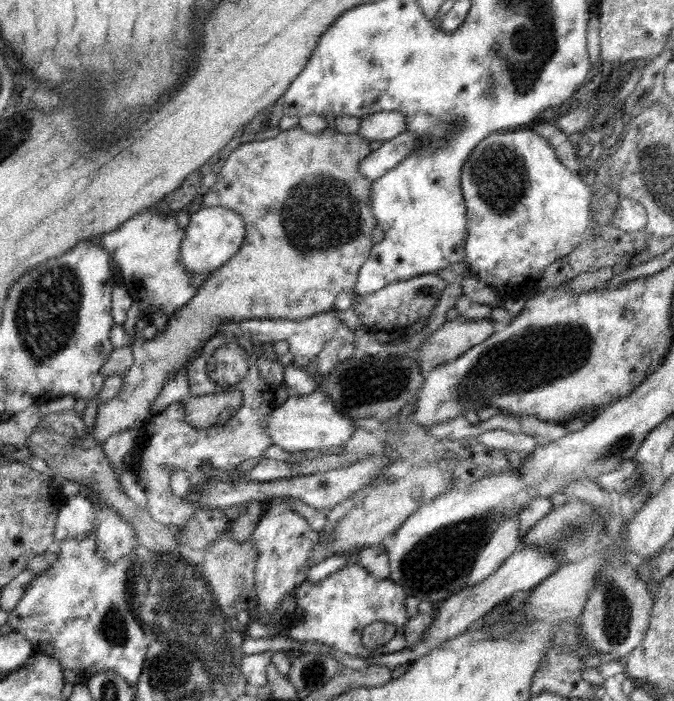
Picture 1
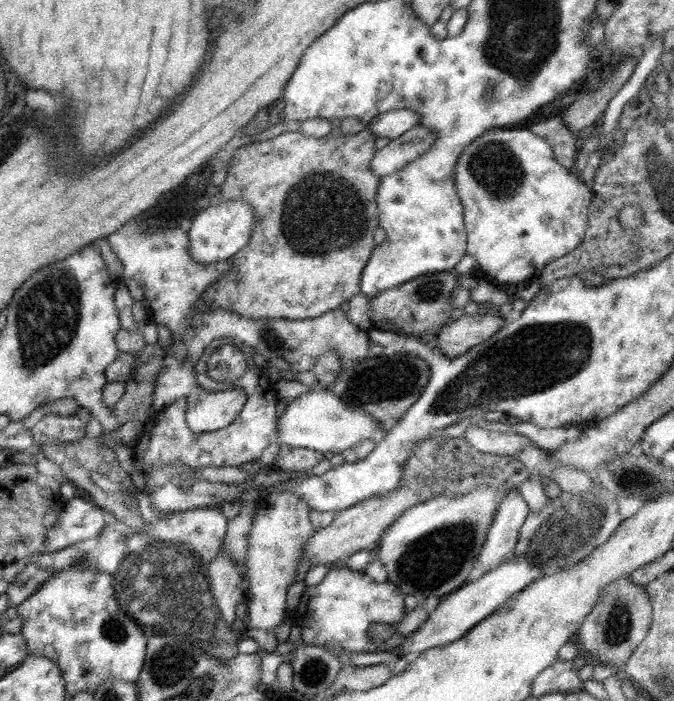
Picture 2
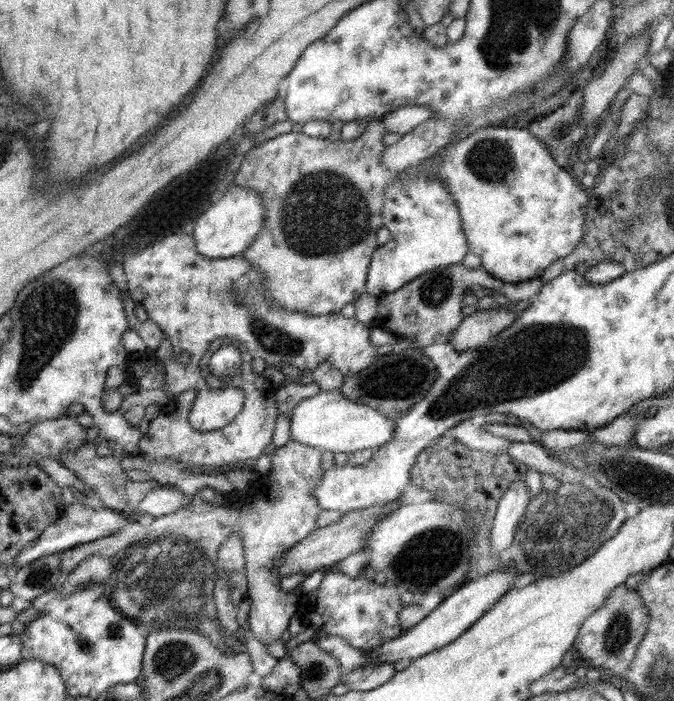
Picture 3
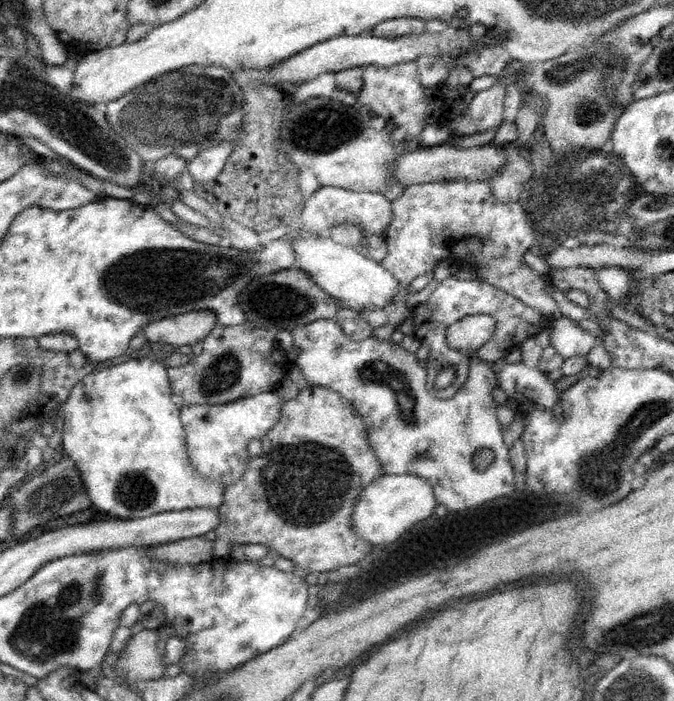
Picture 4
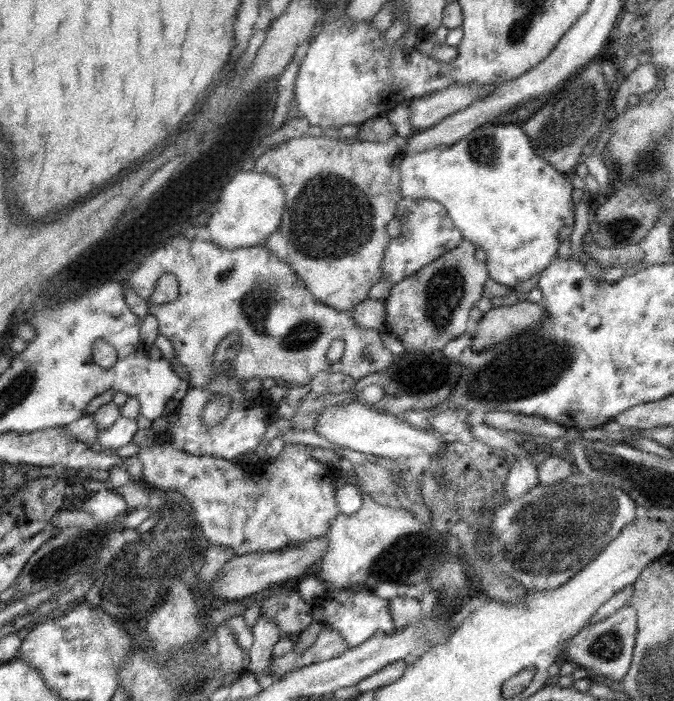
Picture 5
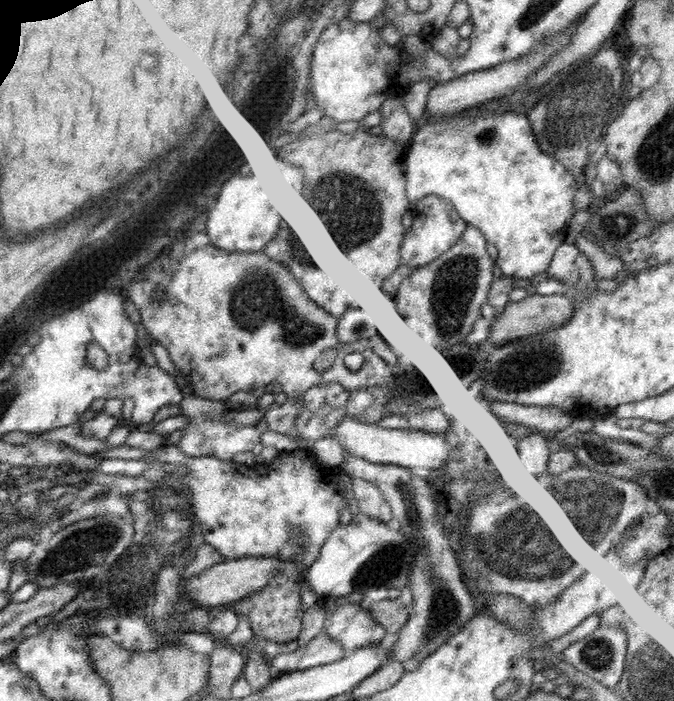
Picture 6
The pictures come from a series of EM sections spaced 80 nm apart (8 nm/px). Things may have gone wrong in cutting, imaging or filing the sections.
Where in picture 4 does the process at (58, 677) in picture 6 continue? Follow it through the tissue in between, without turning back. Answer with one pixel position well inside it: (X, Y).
(665, 140)

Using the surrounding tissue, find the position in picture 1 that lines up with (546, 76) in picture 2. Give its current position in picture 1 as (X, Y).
(546, 76)

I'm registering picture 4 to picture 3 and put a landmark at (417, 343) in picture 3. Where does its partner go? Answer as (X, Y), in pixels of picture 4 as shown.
(258, 333)

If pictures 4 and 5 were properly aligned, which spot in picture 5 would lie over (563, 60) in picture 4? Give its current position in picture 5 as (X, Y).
(210, 696)

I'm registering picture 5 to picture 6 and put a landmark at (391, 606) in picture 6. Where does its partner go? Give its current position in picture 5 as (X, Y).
(399, 600)

